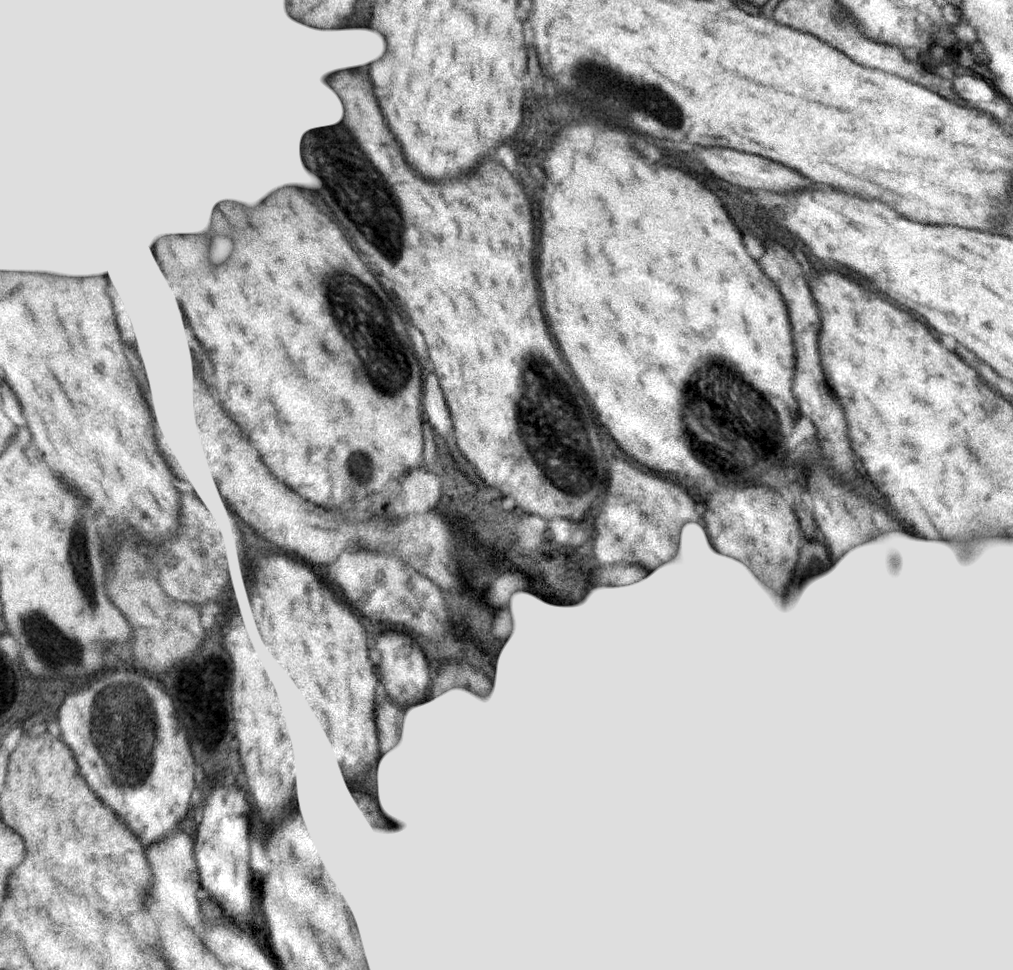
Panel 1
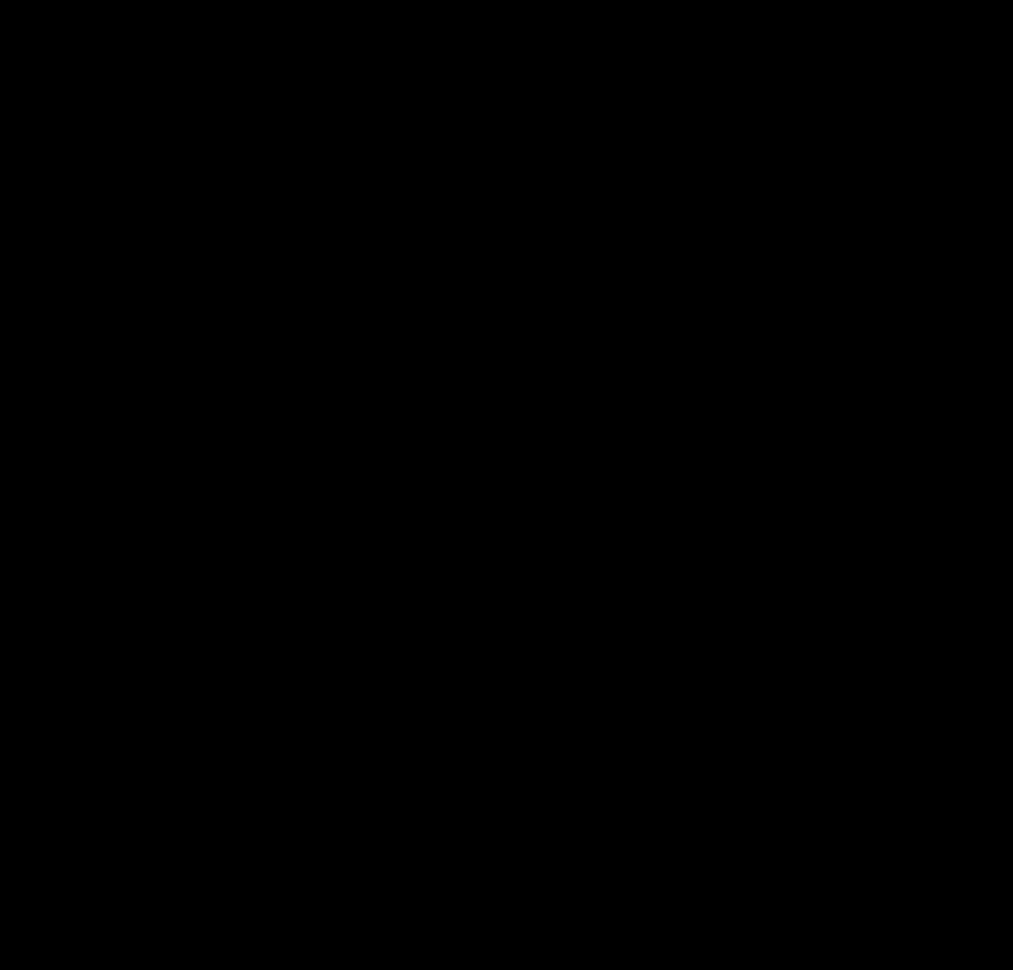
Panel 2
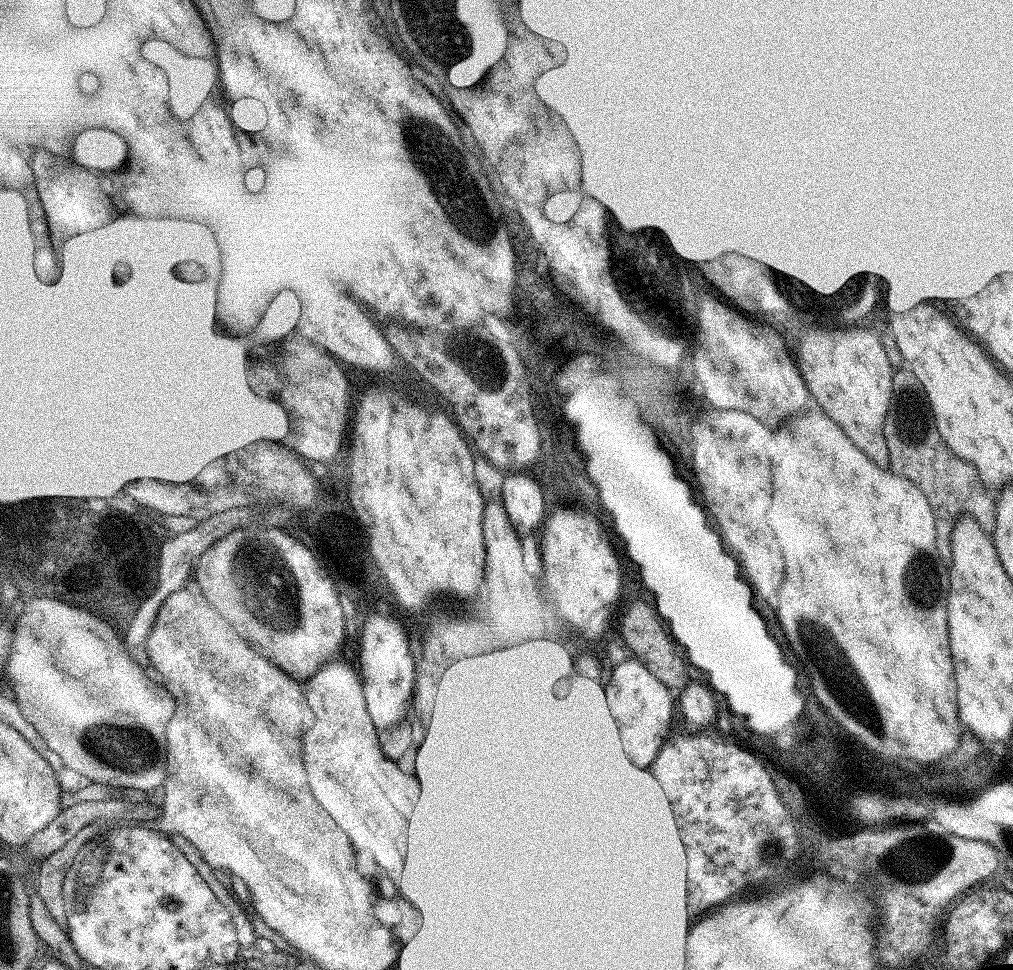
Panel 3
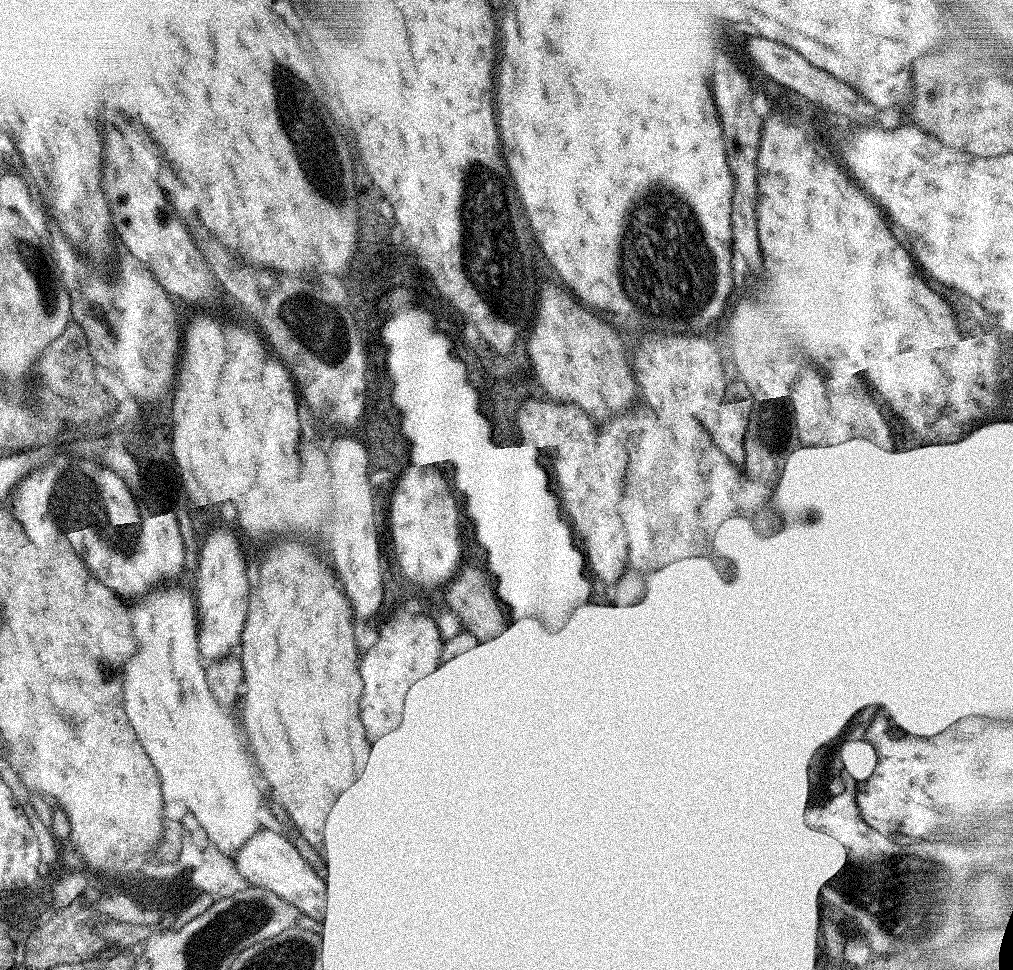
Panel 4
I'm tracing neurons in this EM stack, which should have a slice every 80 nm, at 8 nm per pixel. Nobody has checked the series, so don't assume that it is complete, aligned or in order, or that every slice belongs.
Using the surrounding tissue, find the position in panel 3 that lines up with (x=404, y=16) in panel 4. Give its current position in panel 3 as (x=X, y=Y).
(x=518, y=39)

